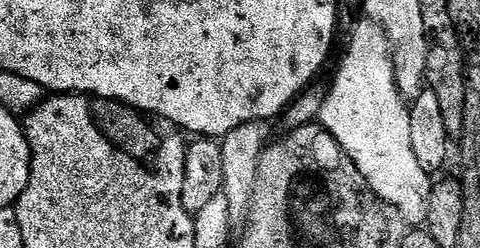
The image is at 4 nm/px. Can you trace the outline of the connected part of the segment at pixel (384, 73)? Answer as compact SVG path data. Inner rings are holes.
M362 18L354 28L354 37L342 56L334 85L330 93L325 93L320 123L332 133L348 158L356 162L356 170L364 174L378 197L396 206L407 225L425 225L424 174L420 162L416 162L416 154L412 154L410 109L394 81L394 63L384 30L369 18Z

